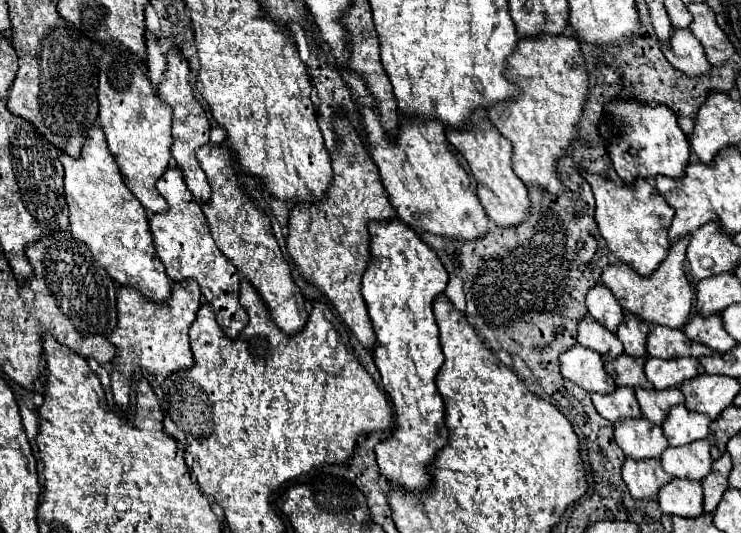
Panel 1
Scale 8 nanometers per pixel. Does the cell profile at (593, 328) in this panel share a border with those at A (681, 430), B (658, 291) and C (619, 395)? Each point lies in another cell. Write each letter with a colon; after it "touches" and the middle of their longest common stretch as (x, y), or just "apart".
A: apart
B: apart
C: apart

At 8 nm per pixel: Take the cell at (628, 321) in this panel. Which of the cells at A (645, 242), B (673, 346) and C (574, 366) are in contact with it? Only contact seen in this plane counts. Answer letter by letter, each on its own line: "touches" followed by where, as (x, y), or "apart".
A: apart
B: touches (645, 341)
C: apart

